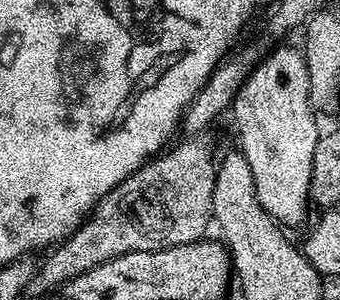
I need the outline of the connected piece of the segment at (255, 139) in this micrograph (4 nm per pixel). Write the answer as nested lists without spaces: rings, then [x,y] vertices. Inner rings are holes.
[[[293,47],[268,52],[233,99],[232,115],[237,122],[239,149],[251,165],[251,177],[255,177],[259,205],[286,228],[299,226],[311,208],[311,161],[319,138],[318,116],[309,103],[304,54]]]

